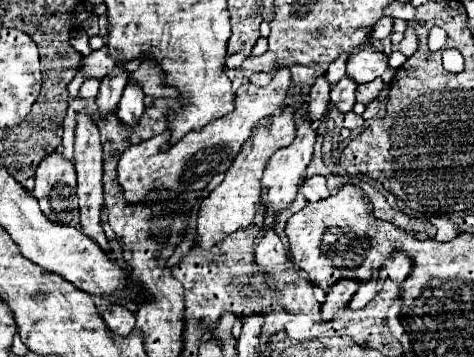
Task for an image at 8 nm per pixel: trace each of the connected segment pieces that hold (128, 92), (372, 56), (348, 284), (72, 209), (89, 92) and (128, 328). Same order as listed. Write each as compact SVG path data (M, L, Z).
M128 83L118 105L118 119L124 127L134 127L144 113L144 93L138 85Z
M366 47L350 55L346 73L350 79L354 79L360 85L360 83L370 83L376 77L380 77L386 71L386 67L388 67L386 55L382 51L372 51L370 47Z
M342 279L334 283L326 295L326 303L322 305L322 321L332 321L336 311L350 303L356 289L358 289L358 281L352 279Z
M58 151L46 155L46 159L42 159L42 163L36 169L36 187L32 191L32 195L40 203L42 213L50 221L70 225L78 215L78 197L74 195L74 191L76 191L76 171L74 171L72 161L64 159Z
M96 79L85 80L79 92L82 98L96 98L99 92L100 82Z
M110 305L108 311L104 313L104 321L110 327L110 331L114 331L120 337L126 337L136 329L134 327L134 323L136 323L134 313L130 313L128 309L124 309L120 305Z

